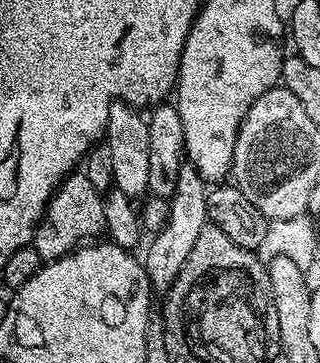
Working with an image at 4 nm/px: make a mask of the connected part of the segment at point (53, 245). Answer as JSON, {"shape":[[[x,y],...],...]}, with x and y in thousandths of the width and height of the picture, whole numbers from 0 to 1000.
{"shape":[[[231,471],[191,499],[191,512],[166,529],[166,545],[147,559],[141,590],[103,642],[100,675],[122,691],[131,722],[178,719],[206,708],[231,686],[250,686],[269,669],[331,639],[322,570],[322,534],[272,496],[259,471]]]}

